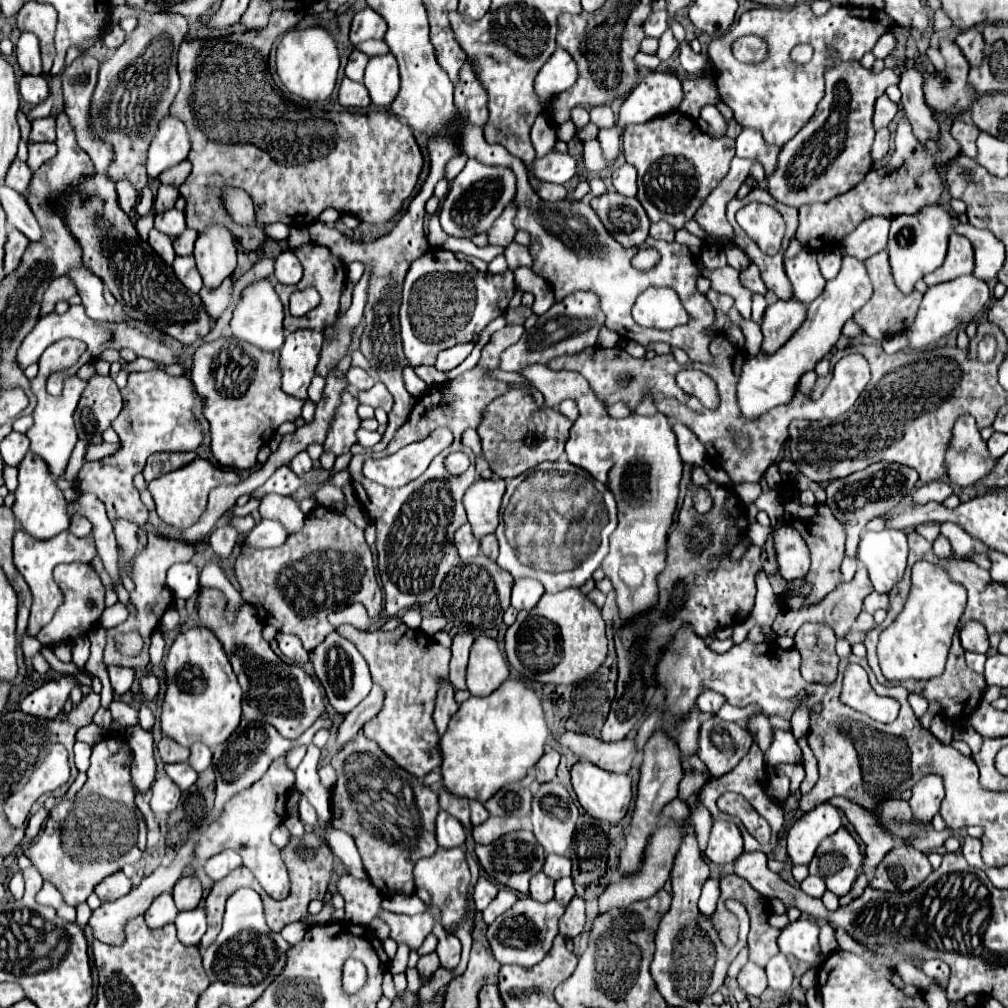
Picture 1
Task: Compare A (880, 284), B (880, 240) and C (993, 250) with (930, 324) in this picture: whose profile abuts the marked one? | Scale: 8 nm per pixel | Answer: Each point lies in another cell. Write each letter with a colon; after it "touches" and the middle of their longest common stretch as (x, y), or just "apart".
A: touches (916, 313)
B: apart
C: touches (979, 279)

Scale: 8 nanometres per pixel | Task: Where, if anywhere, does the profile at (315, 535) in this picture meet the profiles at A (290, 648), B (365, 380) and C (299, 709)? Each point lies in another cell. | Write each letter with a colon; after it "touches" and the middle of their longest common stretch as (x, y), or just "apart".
A: touches (297, 637)
B: apart
C: touches (256, 612)

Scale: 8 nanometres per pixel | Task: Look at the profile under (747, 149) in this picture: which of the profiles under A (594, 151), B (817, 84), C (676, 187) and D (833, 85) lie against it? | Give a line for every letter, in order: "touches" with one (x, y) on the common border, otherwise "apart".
A: apart
B: touches (765, 140)
C: touches (734, 146)
D: touches (776, 164)

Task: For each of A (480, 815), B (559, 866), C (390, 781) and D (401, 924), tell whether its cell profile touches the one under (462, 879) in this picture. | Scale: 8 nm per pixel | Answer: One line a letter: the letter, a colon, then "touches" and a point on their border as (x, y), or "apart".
A: apart
B: apart
C: touches (415, 864)
D: touches (436, 910)

